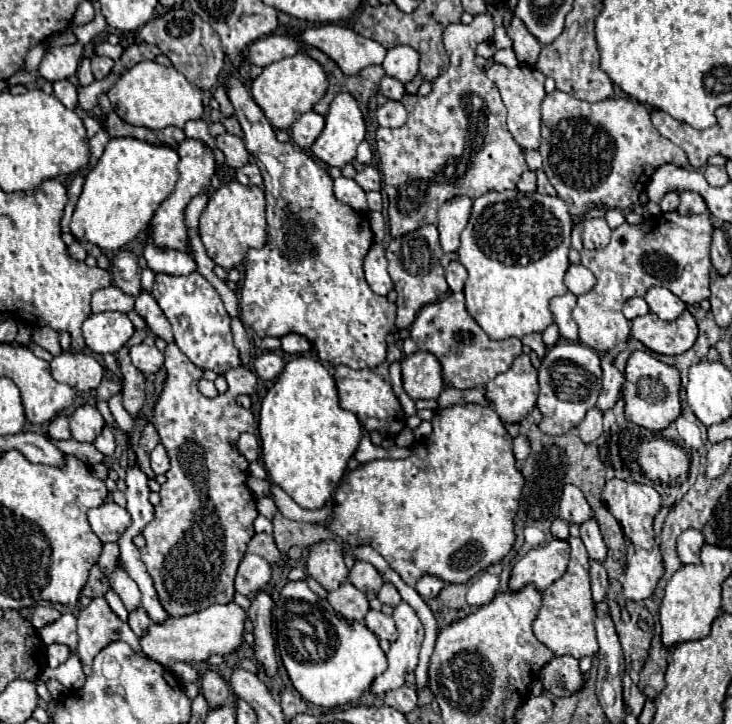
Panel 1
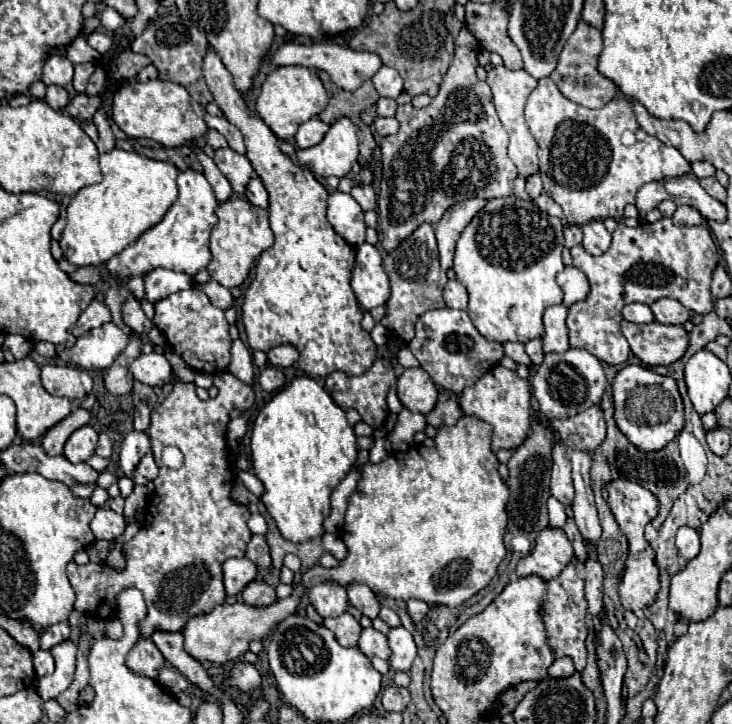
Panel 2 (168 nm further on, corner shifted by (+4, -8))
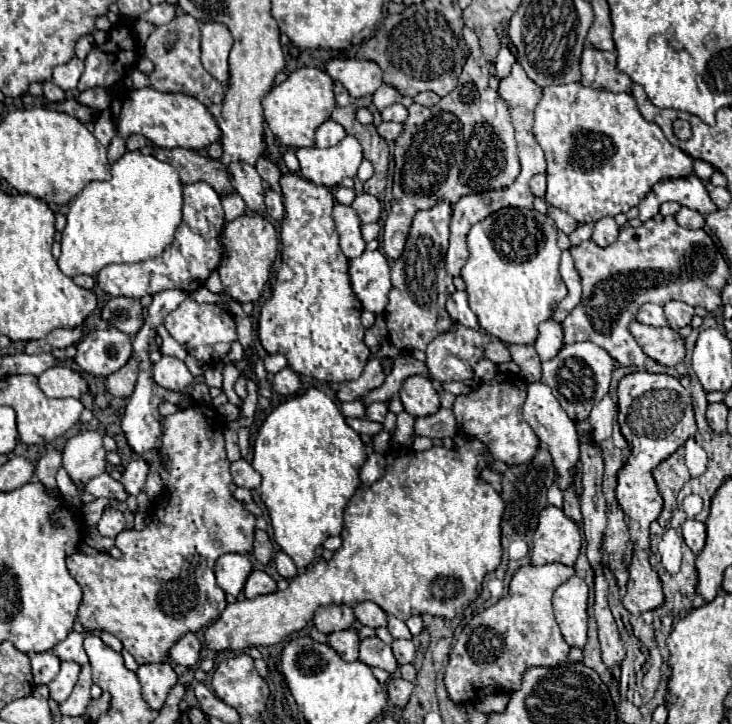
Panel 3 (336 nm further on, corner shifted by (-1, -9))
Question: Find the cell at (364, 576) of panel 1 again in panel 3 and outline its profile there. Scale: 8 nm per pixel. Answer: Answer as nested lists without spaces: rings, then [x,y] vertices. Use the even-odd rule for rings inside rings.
[[[372,601],[356,605],[354,607],[354,615],[356,615],[356,619],[362,625],[368,625],[372,629],[378,629],[378,627],[386,625],[386,613],[376,603],[372,603]]]

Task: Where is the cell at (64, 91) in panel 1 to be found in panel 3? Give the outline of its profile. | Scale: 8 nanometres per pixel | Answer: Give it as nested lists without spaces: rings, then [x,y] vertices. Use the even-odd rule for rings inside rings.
[[[52,81],[42,83],[42,87],[44,87],[44,97],[48,101],[64,101],[64,91],[58,85],[54,85]]]

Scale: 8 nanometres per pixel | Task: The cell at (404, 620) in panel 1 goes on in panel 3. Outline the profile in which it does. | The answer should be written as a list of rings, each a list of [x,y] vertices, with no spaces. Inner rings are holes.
[[[396,639],[392,643],[392,653],[396,657],[396,661],[400,665],[404,663],[412,663],[414,657],[416,657],[416,649],[414,649],[414,643],[412,641],[404,641],[404,639]]]

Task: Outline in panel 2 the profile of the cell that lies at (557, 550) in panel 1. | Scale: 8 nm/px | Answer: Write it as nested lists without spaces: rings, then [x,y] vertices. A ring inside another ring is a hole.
[[[545,528],[537,534],[535,550],[527,558],[517,562],[515,574],[519,578],[535,574],[545,582],[549,582],[557,578],[557,574],[561,574],[561,570],[569,564],[569,560],[573,560],[573,548],[565,532]]]

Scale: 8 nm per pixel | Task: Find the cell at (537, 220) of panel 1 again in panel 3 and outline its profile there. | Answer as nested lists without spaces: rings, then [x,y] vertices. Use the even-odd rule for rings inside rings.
[[[500,209],[476,223],[468,233],[470,259],[462,269],[470,309],[476,313],[480,327],[504,343],[532,345],[538,337],[538,325],[552,317],[554,307],[566,297],[566,285],[558,273],[560,249],[556,245],[556,229],[550,219],[536,209]]]

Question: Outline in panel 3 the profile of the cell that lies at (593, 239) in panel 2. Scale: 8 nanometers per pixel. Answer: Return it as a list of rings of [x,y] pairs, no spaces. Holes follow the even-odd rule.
[[[602,217],[594,223],[594,231],[592,231],[592,239],[600,245],[600,247],[606,247],[610,243],[616,241],[618,237],[618,231],[620,227],[616,225],[614,217]]]

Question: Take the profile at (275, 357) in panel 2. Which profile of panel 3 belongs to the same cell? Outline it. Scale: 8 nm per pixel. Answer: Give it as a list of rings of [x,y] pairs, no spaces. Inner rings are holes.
[[[268,355],[268,357],[264,359],[264,367],[266,367],[268,373],[278,373],[278,371],[282,371],[286,365],[288,365],[288,361],[286,361],[284,355]]]

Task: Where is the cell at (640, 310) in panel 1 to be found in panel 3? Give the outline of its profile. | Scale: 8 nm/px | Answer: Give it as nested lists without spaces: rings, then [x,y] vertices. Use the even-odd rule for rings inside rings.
[[[644,303],[638,311],[638,317],[636,317],[640,323],[644,325],[654,325],[654,327],[664,327],[666,325],[666,315],[664,315],[664,309],[660,305],[654,305],[654,303]]]

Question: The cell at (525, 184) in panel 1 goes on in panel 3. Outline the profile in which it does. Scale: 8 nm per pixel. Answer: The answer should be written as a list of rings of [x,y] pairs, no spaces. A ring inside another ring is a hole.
[[[544,173],[534,175],[534,177],[530,179],[530,189],[532,189],[532,193],[534,193],[536,197],[544,197],[544,193],[546,193],[546,175],[544,175]]]

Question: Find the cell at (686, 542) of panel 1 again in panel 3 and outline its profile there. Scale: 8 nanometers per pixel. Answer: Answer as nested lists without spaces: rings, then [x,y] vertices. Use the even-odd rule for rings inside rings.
[[[688,519],[684,525],[682,525],[682,535],[684,535],[684,541],[686,545],[698,555],[706,543],[706,525],[702,521],[696,521],[696,519]]]

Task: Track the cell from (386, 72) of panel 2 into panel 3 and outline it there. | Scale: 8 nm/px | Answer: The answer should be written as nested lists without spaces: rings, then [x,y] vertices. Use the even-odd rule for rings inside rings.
[[[382,83],[382,87],[372,95],[372,103],[374,103],[374,107],[378,111],[384,111],[386,107],[390,107],[394,103],[400,103],[400,99],[402,99],[402,95],[394,87],[390,87],[386,83]]]

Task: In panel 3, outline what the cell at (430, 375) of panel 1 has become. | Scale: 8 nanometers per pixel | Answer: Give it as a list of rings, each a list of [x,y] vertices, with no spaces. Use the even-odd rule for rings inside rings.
[[[422,375],[408,377],[400,387],[400,401],[412,417],[426,417],[440,409],[440,399],[432,381]]]

